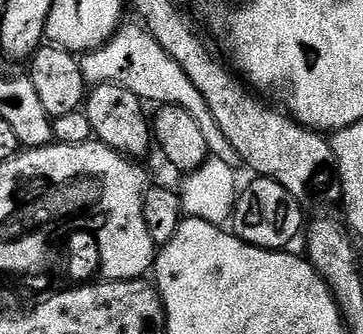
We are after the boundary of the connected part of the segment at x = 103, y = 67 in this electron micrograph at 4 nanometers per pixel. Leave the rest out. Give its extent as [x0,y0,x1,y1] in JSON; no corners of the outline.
[80,24,243,171]

